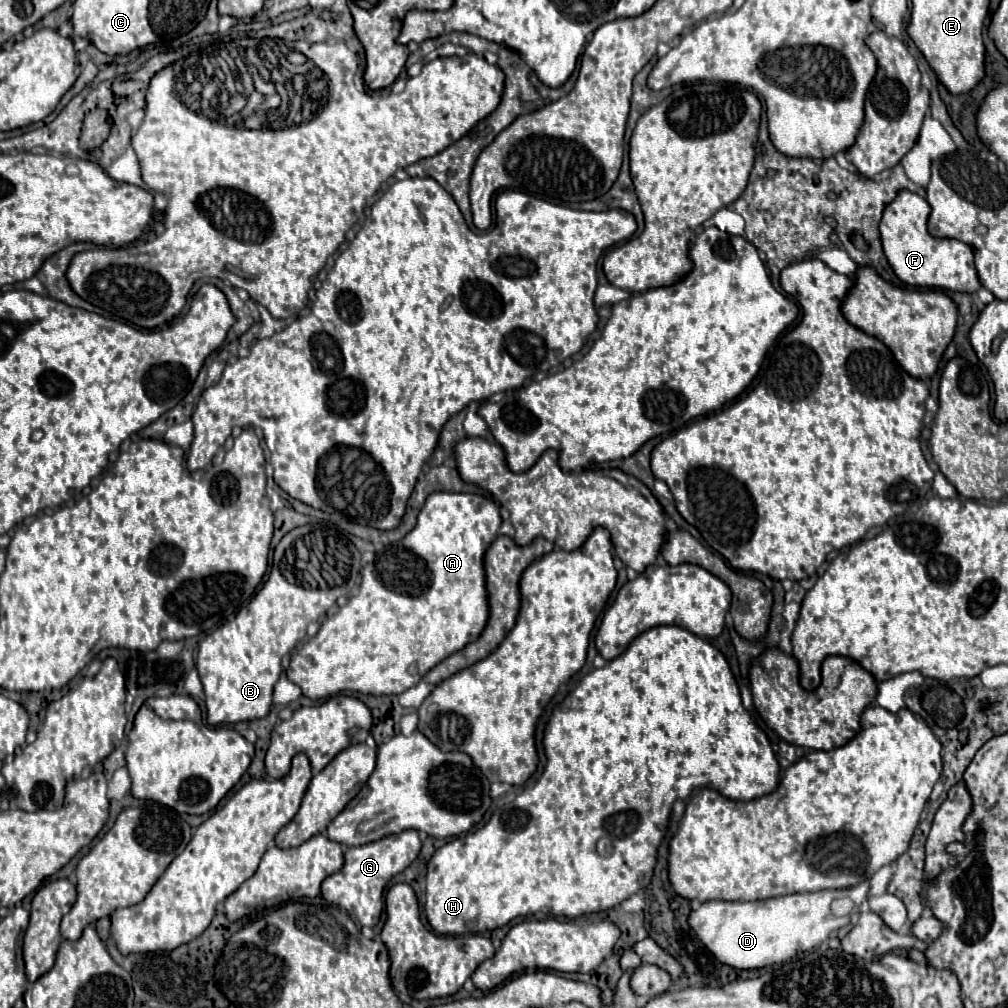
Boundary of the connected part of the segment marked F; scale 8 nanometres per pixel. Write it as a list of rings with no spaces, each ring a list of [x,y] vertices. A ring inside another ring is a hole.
[[[902,190],[894,202],[890,202],[884,210],[880,222],[880,236],[884,254],[894,270],[894,274],[908,286],[920,288],[944,288],[954,292],[978,292],[980,280],[974,268],[974,254],[972,248],[960,240],[950,238],[934,238],[926,230],[926,222],[930,216],[930,204],[926,198]]]

